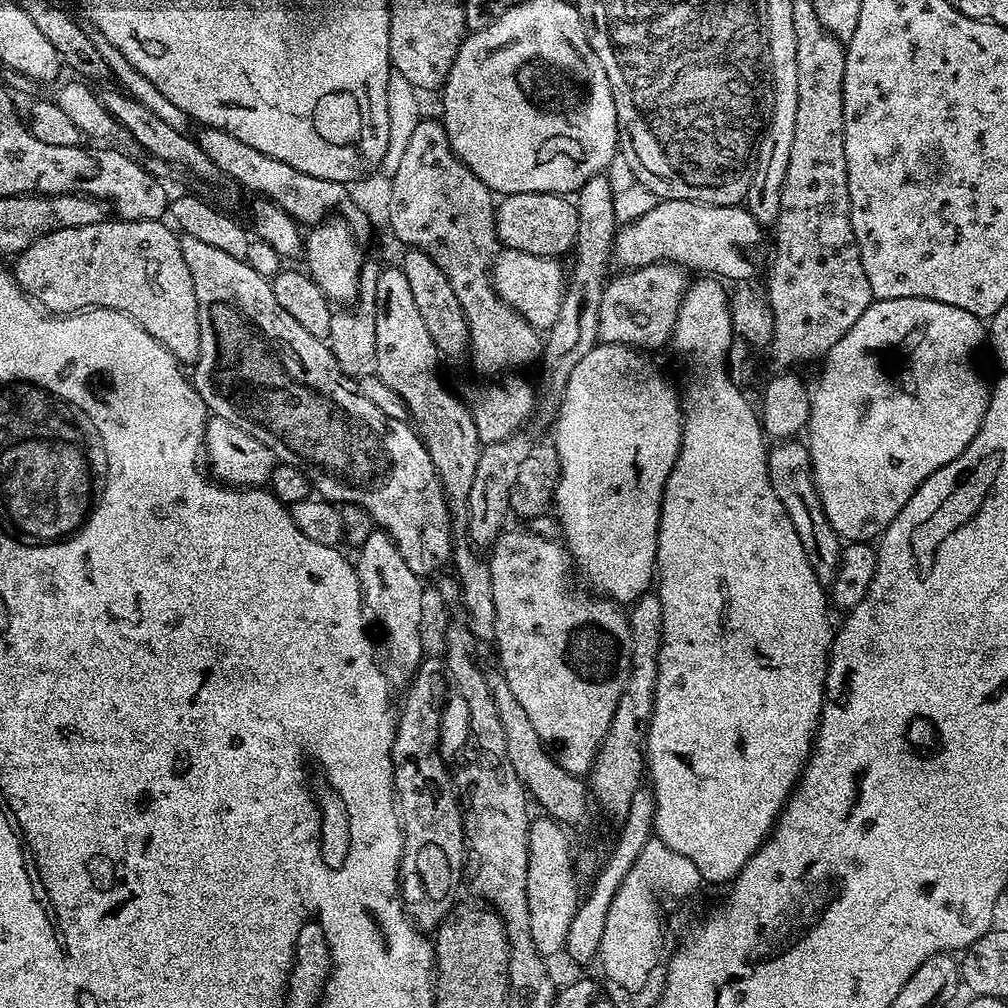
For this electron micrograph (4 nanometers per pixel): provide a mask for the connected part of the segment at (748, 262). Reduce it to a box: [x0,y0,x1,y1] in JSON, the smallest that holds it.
[614,200,766,282]

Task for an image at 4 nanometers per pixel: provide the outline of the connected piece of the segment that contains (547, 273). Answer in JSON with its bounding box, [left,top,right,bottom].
[492,248,565,330]

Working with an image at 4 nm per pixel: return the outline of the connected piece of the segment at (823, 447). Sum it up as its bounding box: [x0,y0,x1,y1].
[806,298,990,542]

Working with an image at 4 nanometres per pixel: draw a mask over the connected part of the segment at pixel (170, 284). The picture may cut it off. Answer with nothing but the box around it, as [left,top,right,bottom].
[14,218,200,362]

